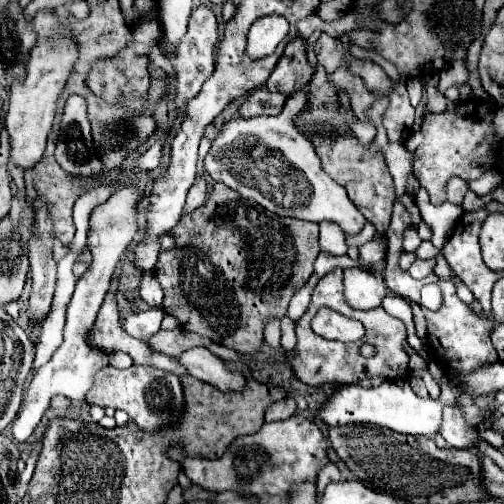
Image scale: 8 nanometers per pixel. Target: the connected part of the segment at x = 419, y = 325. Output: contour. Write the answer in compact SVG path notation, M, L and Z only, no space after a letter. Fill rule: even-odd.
M411 304L411 308L413 308L413 320L415 323L415 328L417 330L417 335L422 341L425 341L428 332L422 307L417 306L417 304Z

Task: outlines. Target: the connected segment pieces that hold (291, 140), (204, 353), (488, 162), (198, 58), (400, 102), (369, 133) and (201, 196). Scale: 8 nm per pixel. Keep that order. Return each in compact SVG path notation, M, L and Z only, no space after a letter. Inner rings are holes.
M308 84L301 90L291 94L291 98L285 102L285 108L277 116L257 116L257 118L229 118L223 122L219 136L213 140L203 164L205 172L215 180L223 182L229 188L237 190L243 198L257 202L265 210L277 214L277 216L289 216L289 218L299 218L299 220L309 220L309 222L335 222L343 228L347 236L357 234L365 226L365 218L361 212L355 208L355 204L349 200L347 192L343 186L333 182L329 174L321 168L321 160L317 158L317 152L309 138L305 138L301 132L297 132L293 118L299 110L305 108L305 102L309 98Z
M189 348L177 356L177 362L187 370L189 376L201 382L213 382L213 386L219 390L241 390L241 386L245 386L241 374L233 374L223 360L211 354L207 348Z
M461 100L455 110L431 114L423 124L423 144L415 152L413 174L423 188L431 194L431 204L447 202L447 180L459 176L463 180L481 178L485 172L497 170L497 152L491 148L495 142L493 110L481 100Z
M195 8L193 16L189 18L189 30L187 30L187 36L183 36L181 44L179 44L179 50L175 56L167 56L173 64L175 64L175 72L177 72L177 100L175 100L175 108L177 108L177 114L185 108L185 104L201 90L201 84L205 82L205 78L209 78L213 74L213 48L217 44L219 36L217 36L217 20L215 20L215 14L211 8Z
M393 84L393 90L385 96L389 98L389 108L383 114L383 126L387 130L389 142L405 142L415 120L415 108L409 102L407 88L405 84Z
M357 121L354 125L351 125L351 129L359 142L363 145L370 144L377 133L373 124L365 124L361 121Z
M197 176L195 178L195 184L189 188L189 194L187 194L187 202L185 202L183 212L193 212L197 206L203 206L205 204L205 198L207 198L205 180L201 176Z

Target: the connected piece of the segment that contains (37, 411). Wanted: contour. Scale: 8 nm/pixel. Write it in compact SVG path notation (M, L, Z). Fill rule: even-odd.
M129 184L129 186L121 186L119 190L115 190L115 194L111 194L107 198L107 202L93 208L93 214L89 218L89 234L87 234L87 248L91 250L93 262L87 268L87 272L77 280L73 298L67 306L65 342L53 354L53 358L33 376L33 380L29 382L29 386L25 390L23 406L21 406L15 422L11 424L11 432L13 432L15 440L19 440L19 442L29 440L29 436L37 428L39 420L43 418L45 410L49 408L49 400L53 396L61 394L65 398L81 402L85 398L87 390L93 386L93 378L95 378L97 370L101 370L103 366L109 364L109 356L105 352L89 348L85 342L85 336L91 330L91 326L97 318L97 312L101 308L101 302L109 290L109 282L111 282L115 264L119 262L121 254L133 242L133 238L139 230L137 216L139 216L139 202L143 198L145 198L145 190L135 184Z

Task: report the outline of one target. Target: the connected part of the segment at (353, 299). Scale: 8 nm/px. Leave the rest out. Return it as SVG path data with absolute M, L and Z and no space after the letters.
M347 268L344 270L344 297L351 308L369 310L381 306L387 296L385 280L379 272L365 268Z

